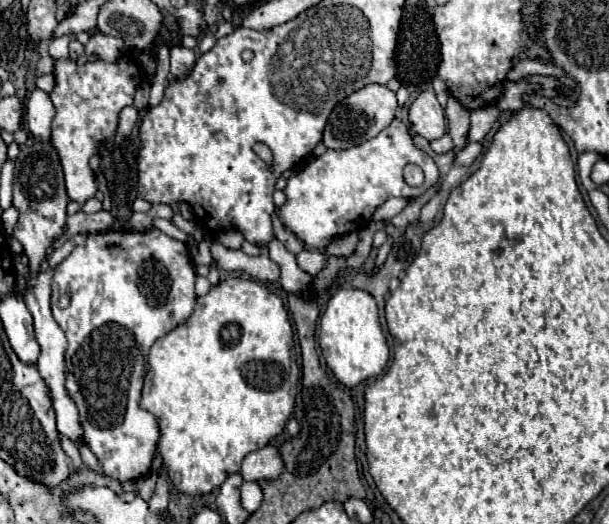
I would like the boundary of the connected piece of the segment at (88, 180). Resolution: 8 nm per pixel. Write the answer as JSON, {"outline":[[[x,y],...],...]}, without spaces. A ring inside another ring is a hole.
{"outline":[[[121,55],[113,63],[97,59],[85,65],[77,65],[73,59],[55,59],[53,75],[55,87],[49,93],[55,105],[55,117],[51,125],[51,145],[57,151],[65,173],[69,199],[85,203],[97,191],[89,159],[97,153],[103,141],[115,135],[121,109],[133,105],[135,91],[141,85],[141,71],[133,59]]]}

